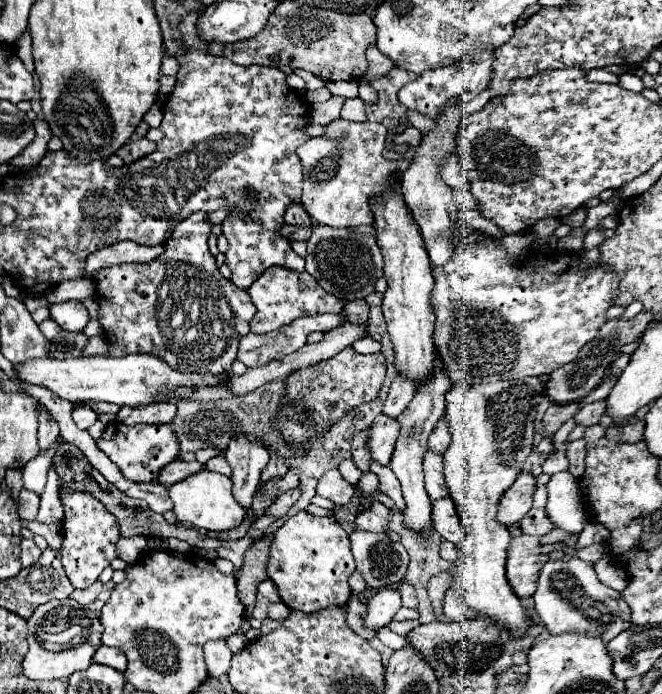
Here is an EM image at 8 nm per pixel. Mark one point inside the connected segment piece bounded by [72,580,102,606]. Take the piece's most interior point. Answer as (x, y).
(88, 595)

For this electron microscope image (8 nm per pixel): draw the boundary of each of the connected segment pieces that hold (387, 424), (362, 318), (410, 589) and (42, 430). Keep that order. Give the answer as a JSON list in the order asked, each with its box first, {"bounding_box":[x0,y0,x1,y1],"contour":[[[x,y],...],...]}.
[{"bounding_box":[368,414,398,464],"contour":[[[378,414],[372,424],[372,434],[368,440],[372,458],[380,464],[388,464],[394,452],[394,444],[398,438],[398,422],[390,420],[390,416]]]},{"bounding_box":[344,300,368,324],"contour":[[[364,300],[346,302],[344,314],[346,314],[348,322],[352,322],[352,324],[366,324],[366,320],[368,320],[368,304]]]},{"bounding_box":[398,582,418,608],"contour":[[[402,582],[400,588],[398,588],[400,596],[402,596],[402,606],[408,606],[408,608],[416,608],[418,606],[418,598],[416,598],[416,590],[412,584],[408,582]]]},{"bounding_box":[38,408,60,452],"contour":[[[40,408],[40,426],[38,426],[38,444],[40,444],[40,452],[46,452],[54,442],[56,442],[56,436],[60,434],[58,430],[58,424],[54,420],[50,420],[48,412]]]}]

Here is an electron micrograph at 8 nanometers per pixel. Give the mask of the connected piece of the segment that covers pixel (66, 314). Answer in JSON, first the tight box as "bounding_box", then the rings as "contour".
{"bounding_box":[50,300,90,332],"contour":[[[68,300],[62,304],[50,304],[50,316],[64,330],[70,330],[70,332],[82,332],[90,320],[86,306],[78,300]]]}

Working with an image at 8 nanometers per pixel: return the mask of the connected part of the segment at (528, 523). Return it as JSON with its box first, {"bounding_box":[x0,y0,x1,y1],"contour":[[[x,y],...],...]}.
{"bounding_box":[520,508,554,536],"contour":[[[532,508],[532,510],[520,520],[520,528],[522,528],[524,534],[544,536],[544,534],[548,534],[548,532],[554,528],[554,524],[548,520],[548,516],[546,516],[546,512],[544,512],[542,508],[540,508],[540,510]]]}

